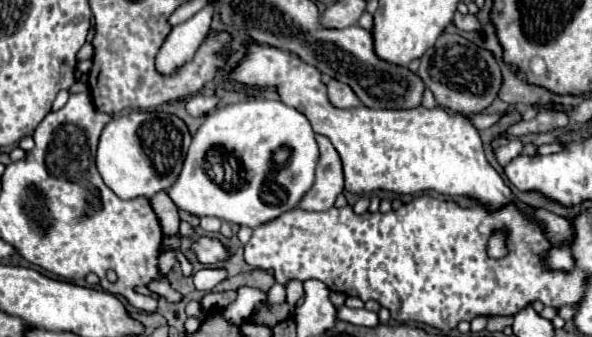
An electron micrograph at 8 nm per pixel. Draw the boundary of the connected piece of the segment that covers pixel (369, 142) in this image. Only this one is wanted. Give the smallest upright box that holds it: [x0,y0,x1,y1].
[232,45,576,273]

